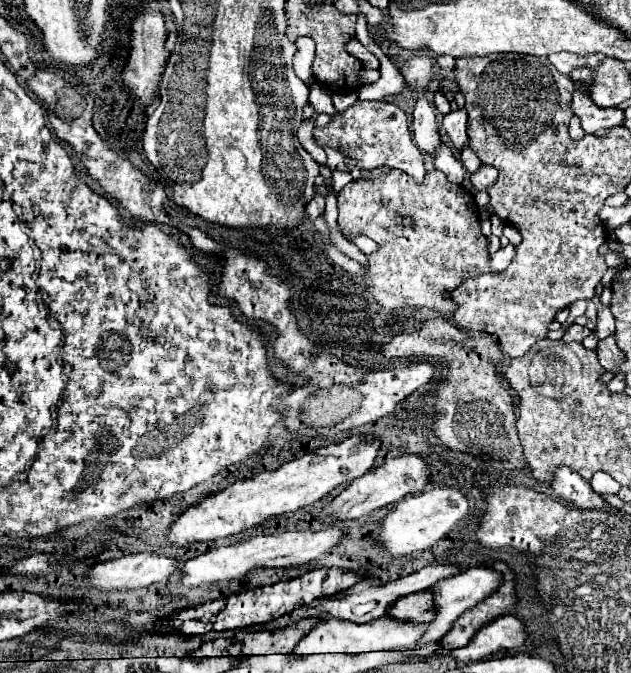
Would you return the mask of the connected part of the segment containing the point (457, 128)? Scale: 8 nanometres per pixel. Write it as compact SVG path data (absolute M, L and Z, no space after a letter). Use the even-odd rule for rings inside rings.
M456 109L456 111L452 111L450 115L446 115L444 121L442 121L442 125L444 125L444 129L446 129L446 133L448 133L452 145L454 145L458 151L462 151L464 147L468 147L466 119L468 119L468 117L466 117L466 111L464 111L464 109Z

